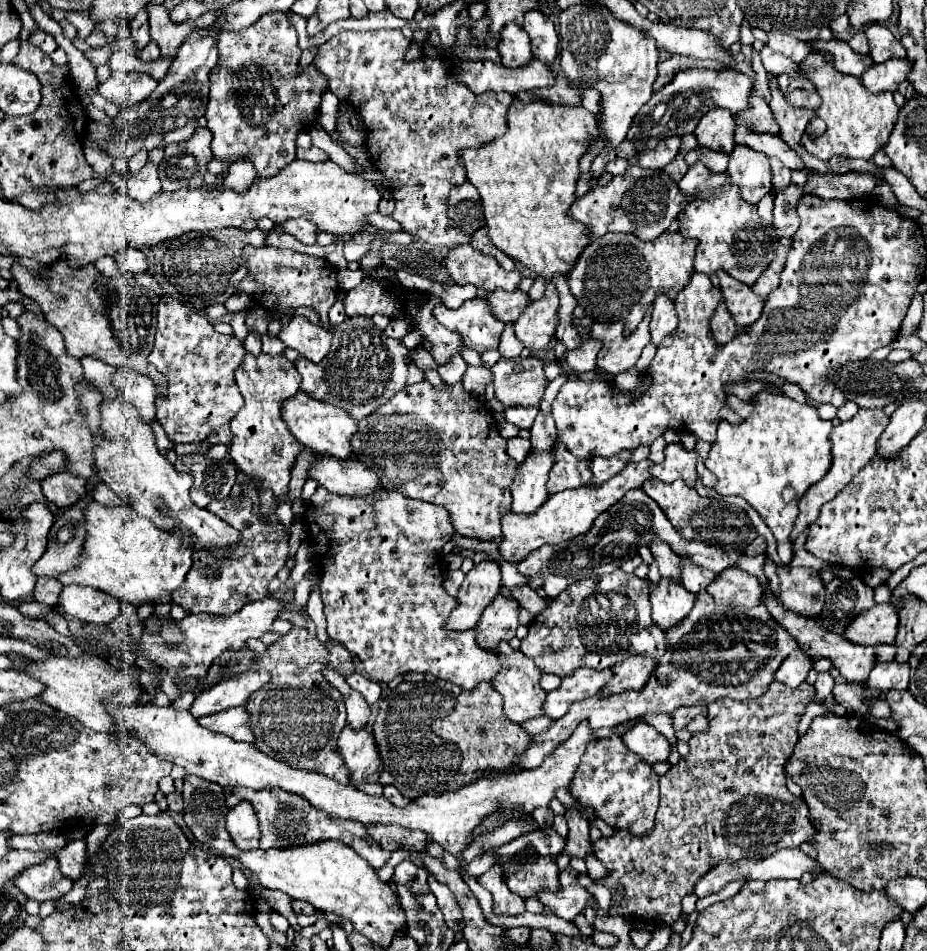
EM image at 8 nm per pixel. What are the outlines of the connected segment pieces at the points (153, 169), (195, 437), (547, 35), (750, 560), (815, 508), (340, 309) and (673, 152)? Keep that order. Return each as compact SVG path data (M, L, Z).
M146 163L146 167L136 173L136 175L128 175L128 179L124 179L122 175L110 175L108 181L124 191L126 195L130 195L136 201L148 201L150 197L154 197L160 191L160 179L158 179L158 167L154 163Z
M162 297L158 303L154 353L160 353L158 371L168 381L166 399L156 399L160 413L156 415L156 421L164 427L166 437L174 445L200 443L214 429L230 423L244 403L238 385L234 383L234 371L238 363L242 363L244 345L234 335L226 337L216 333L204 315L176 299Z
M540 9L528 11L524 19L524 29L530 35L532 55L542 59L544 63L552 63L558 55L558 33L550 17L546 17Z
M742 555L734 567L740 567L740 569L744 569L746 573L752 573L752 575L756 575L756 577L762 581L764 595L770 595L770 593L768 593L768 589L766 589L766 577L762 575L764 561L766 561L766 555L758 555L758 557L748 557L748 555Z
M860 409L850 421L844 421L838 427L832 429L832 433L830 433L830 441L832 441L832 467L830 467L830 473L826 477L822 477L818 483L814 483L814 487L810 487L806 491L806 495L800 499L800 503L798 503L800 513L798 513L798 519L796 519L796 529L792 531L792 539L798 533L802 533L810 523L814 523L820 515L820 507L824 503L832 501L844 489L844 485L848 485L852 481L852 477L876 455L878 437L886 429L888 421L890 421L890 417L882 409Z
M338 299L338 301L334 303L334 307L330 309L330 313L328 313L328 319L330 319L330 325L332 325L332 327L340 325L340 323L346 319L346 313L344 313L344 305L342 305L342 301L340 301L340 299Z
M670 137L670 139L662 139L652 149L644 147L642 151L638 151L636 159L638 165L644 169L664 169L678 155L678 149L680 149L680 137Z

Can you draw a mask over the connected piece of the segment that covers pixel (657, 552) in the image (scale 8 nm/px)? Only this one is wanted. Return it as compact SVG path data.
M652 539L648 545L652 557L656 559L658 567L660 567L660 575L662 577L672 577L672 579L680 579L680 557L670 549L670 545L662 543L660 539Z

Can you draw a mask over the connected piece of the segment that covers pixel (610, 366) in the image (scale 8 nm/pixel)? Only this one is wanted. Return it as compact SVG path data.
M652 305L648 307L642 323L628 337L624 337L622 321L594 323L590 335L604 343L598 353L598 367L602 367L606 373L612 373L612 375L634 367L642 349L650 343L650 329L648 329L650 315L652 315Z

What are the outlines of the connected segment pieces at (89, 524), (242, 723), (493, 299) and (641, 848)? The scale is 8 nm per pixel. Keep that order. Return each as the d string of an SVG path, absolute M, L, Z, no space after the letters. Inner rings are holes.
M90 501L84 509L86 517L86 539L82 545L82 555L80 555L80 565L62 573L58 581L62 585L88 585L100 591L106 591L120 601L130 601L132 605L142 605L146 601L150 603L168 603L170 593L176 591L182 583L186 573L190 571L192 565L192 551L182 545L182 533L180 531L162 531L154 527L148 519L136 515L136 511L130 505L120 505L120 507L104 507L96 501Z
M232 707L230 711L222 711L218 715L206 715L198 719L198 723L214 733L228 735L234 741L254 743L254 733L250 729L250 713L244 707Z
M490 291L490 293L486 293L484 299L490 305L492 315L502 323L516 321L518 315L522 315L526 305L530 303L528 295L522 293L522 291L512 291L512 293L508 293L508 291Z
M774 681L766 695L762 695L762 699L748 699L748 701L734 701L734 699L716 699L714 703L708 705L708 711L706 711L706 717L708 717L708 723L710 727L702 733L696 733L692 735L692 739L688 741L690 745L690 753L686 757L680 759L680 763L676 767L672 767L666 775L660 777L660 807L658 807L658 813L656 813L656 823L654 823L654 829L648 833L648 835L634 835L630 831L624 831L624 829L614 829L614 833L610 837L600 837L596 843L594 843L594 855L604 863L608 875L598 881L600 885L608 887L610 893L616 891L616 887L622 887L622 899L624 901L634 901L634 903L622 903L618 907L612 907L610 909L610 917L630 917L630 919L642 919L642 921L648 921L648 919L654 919L654 921L660 921L660 923L676 923L682 915L682 897L692 893L694 889L694 883L706 875L708 869L714 869L716 865L720 865L722 861L730 859L730 861L740 861L740 859L764 859L764 857L770 857L772 853L780 851L780 849L794 849L794 847L800 847L804 841L810 841L812 835L816 833L816 827L814 827L814 821L810 819L810 811L808 811L808 805L802 797L794 797L788 787L786 787L786 777L784 777L784 763L786 759L792 755L794 751L794 745L798 743L798 723L800 723L800 717L806 709L808 703L812 703L814 699L814 687L808 685L808 683L802 683L802 687L796 687L796 689L790 689L778 681Z

